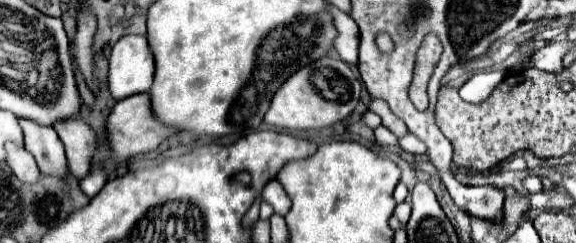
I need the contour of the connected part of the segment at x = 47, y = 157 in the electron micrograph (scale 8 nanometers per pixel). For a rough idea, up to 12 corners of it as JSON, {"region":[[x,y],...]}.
{"region":[[19,117],[25,149],[47,175],[65,175],[63,143],[53,127]]}

